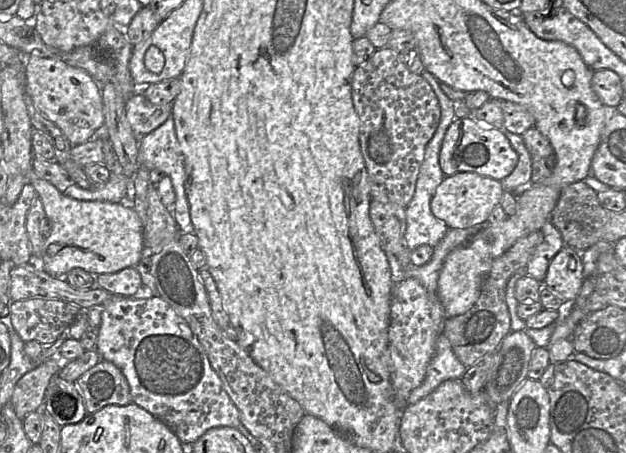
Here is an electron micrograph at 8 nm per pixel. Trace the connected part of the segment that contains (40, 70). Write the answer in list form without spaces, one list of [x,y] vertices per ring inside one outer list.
[[[27,56],[25,93],[31,96],[41,113],[63,132],[72,146],[83,144],[104,132],[102,85],[80,68],[69,66],[59,58]]]

